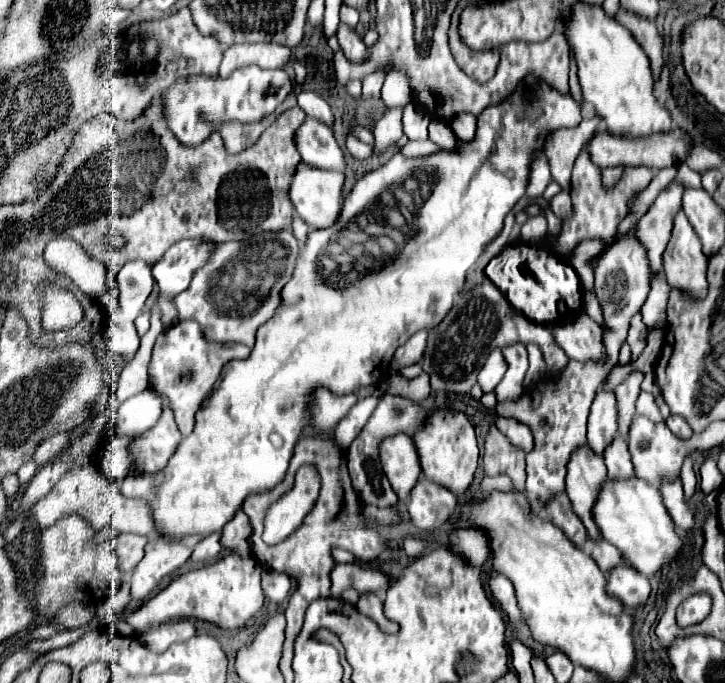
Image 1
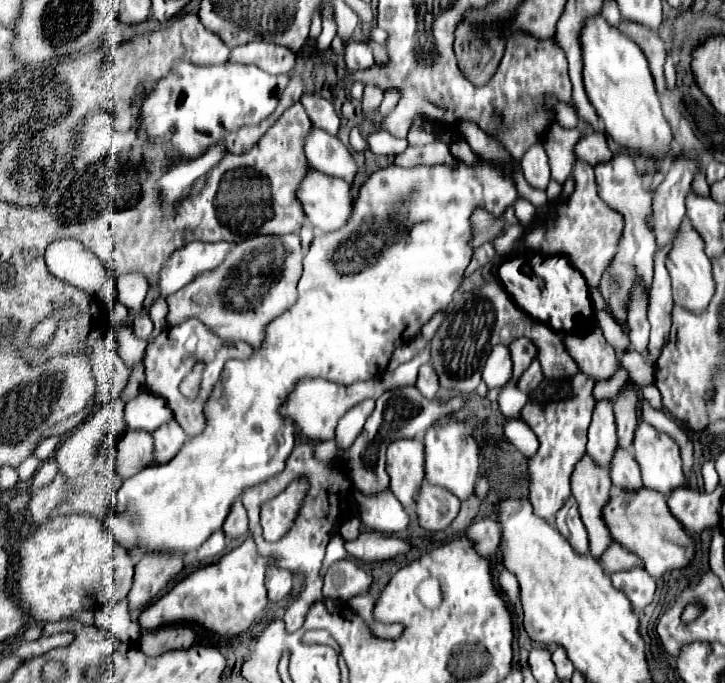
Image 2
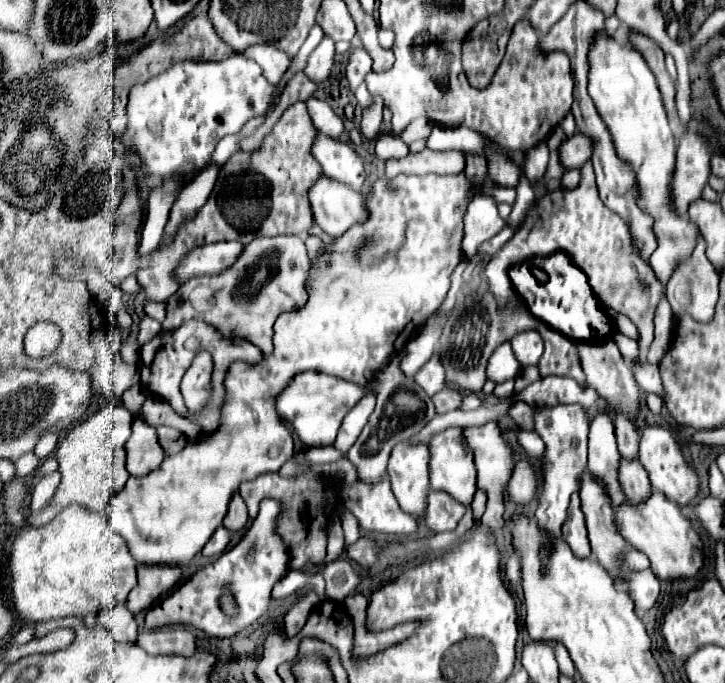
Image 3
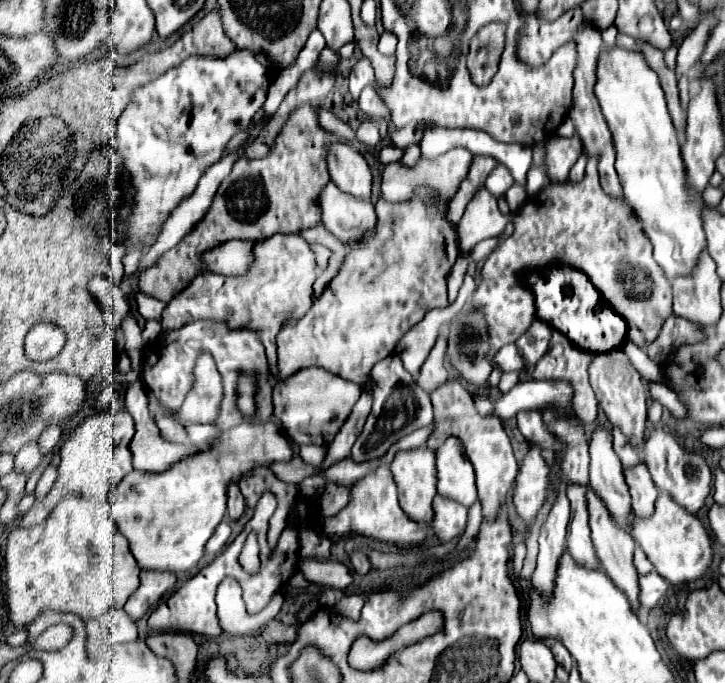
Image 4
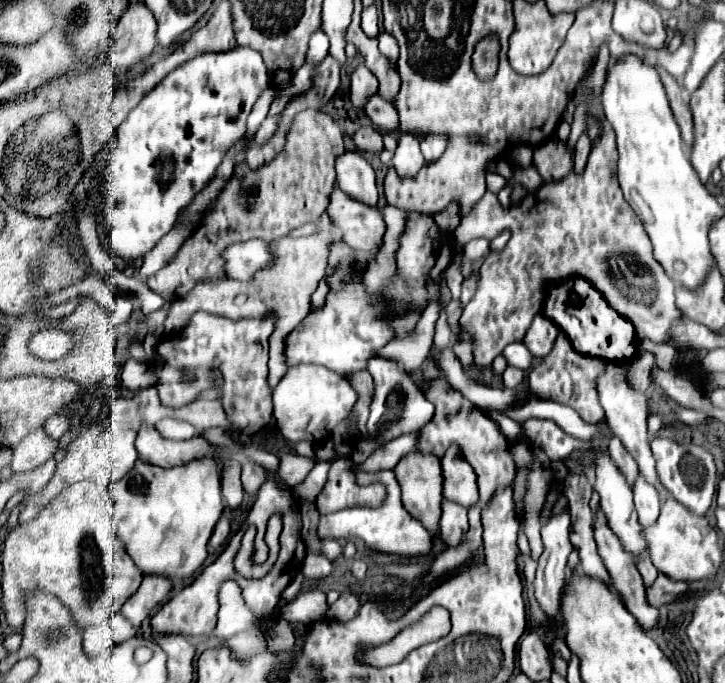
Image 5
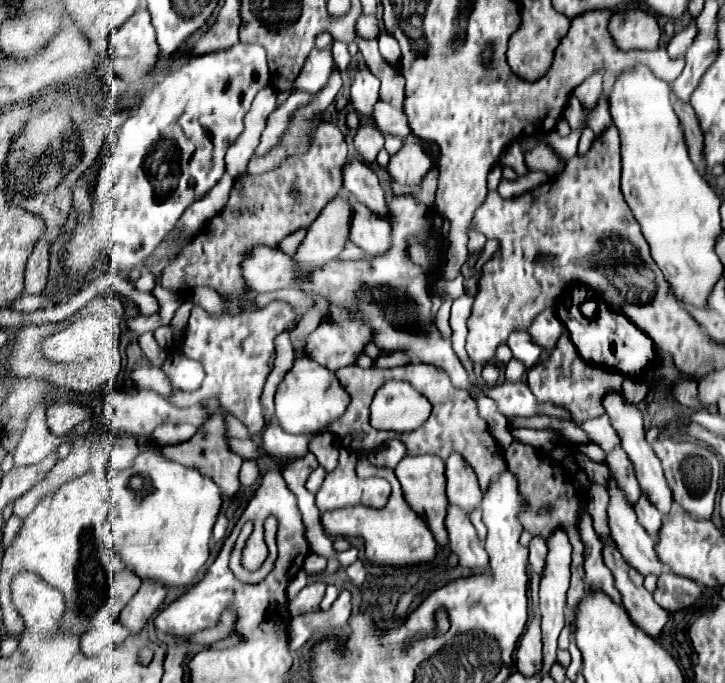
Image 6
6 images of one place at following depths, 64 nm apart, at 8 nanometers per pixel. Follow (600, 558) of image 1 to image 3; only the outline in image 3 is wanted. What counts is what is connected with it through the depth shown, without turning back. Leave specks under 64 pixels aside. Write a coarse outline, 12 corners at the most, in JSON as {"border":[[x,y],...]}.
{"border":[[628,548],[626,568],[648,570],[650,562],[640,550]]}

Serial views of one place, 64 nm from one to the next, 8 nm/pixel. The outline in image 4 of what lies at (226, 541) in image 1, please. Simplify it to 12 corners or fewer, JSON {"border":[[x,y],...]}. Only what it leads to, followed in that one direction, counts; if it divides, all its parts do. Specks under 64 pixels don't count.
{"border":[[234,482],[228,488],[228,518],[244,512],[244,496]]}

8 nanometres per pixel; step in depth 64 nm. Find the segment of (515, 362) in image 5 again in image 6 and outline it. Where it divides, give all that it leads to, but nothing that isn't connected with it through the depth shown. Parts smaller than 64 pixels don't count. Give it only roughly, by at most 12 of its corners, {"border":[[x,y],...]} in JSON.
{"border":[[514,330],[508,338],[514,358],[528,368],[540,360],[542,346],[528,330]]}

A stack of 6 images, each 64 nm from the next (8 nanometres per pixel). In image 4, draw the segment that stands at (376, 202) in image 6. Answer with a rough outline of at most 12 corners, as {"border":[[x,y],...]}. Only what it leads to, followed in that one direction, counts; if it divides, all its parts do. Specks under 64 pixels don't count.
{"border":[[346,144],[328,148],[332,182],[370,200],[366,158]]}

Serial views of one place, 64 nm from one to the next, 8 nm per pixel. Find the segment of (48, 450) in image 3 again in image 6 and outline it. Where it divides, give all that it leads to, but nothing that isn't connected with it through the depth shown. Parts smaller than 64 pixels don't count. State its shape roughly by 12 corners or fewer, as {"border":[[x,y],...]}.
{"border":[[52,402],[46,424],[64,438],[90,416],[86,406]]}

